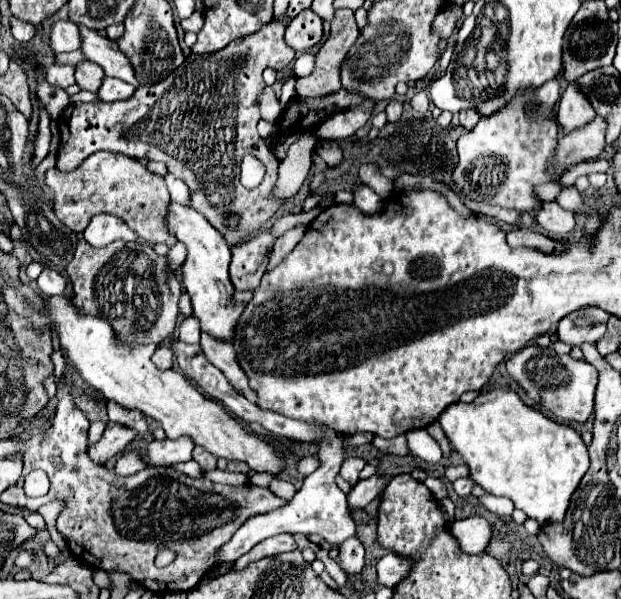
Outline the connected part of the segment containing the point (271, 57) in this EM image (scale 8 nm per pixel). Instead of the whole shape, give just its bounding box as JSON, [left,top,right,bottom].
[59,19,295,243]

